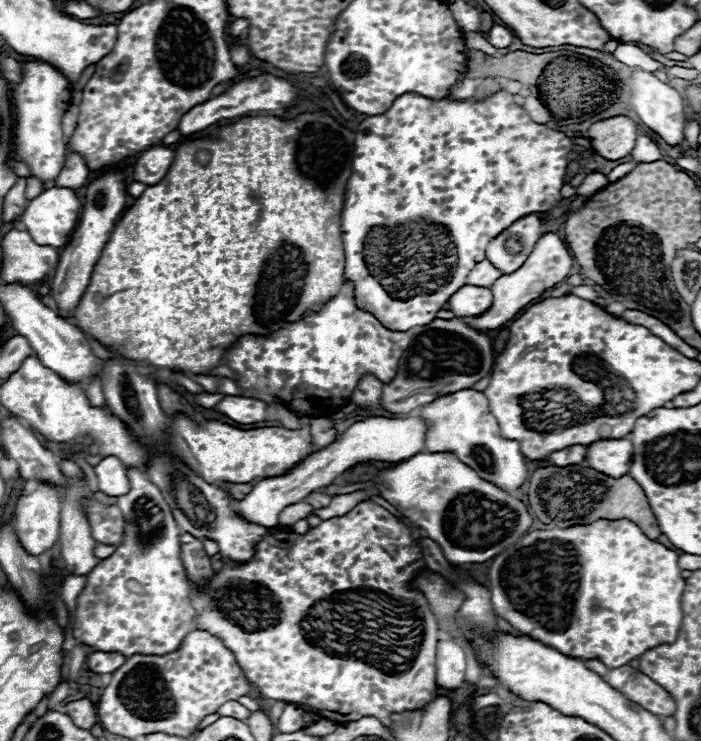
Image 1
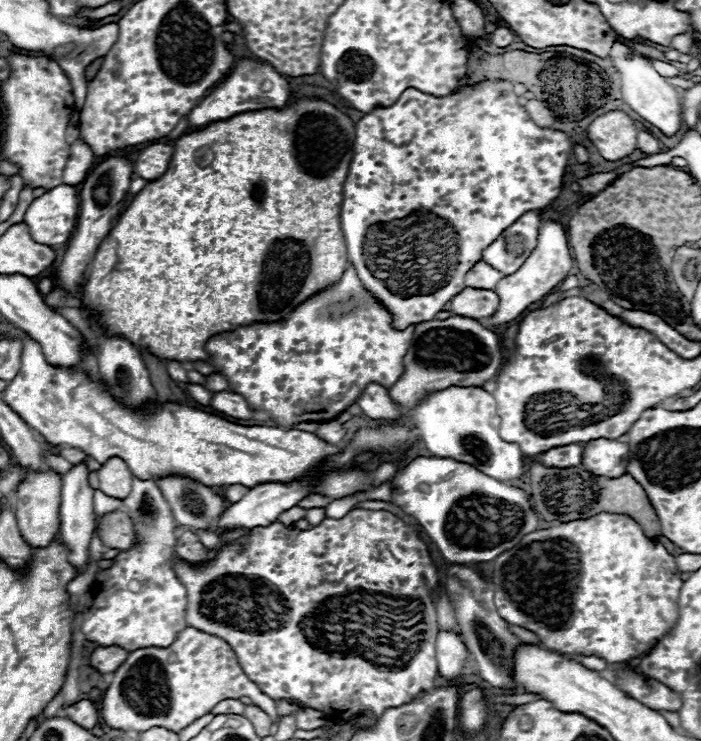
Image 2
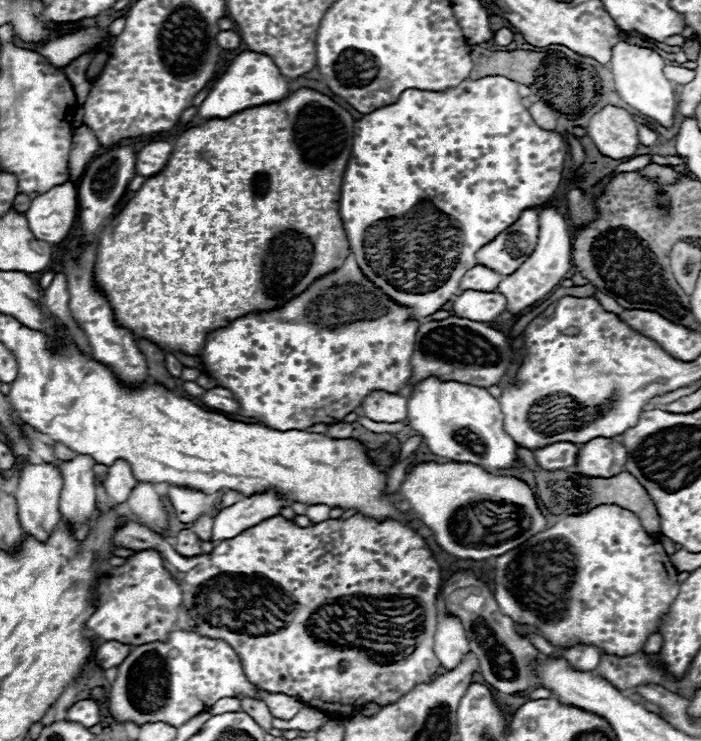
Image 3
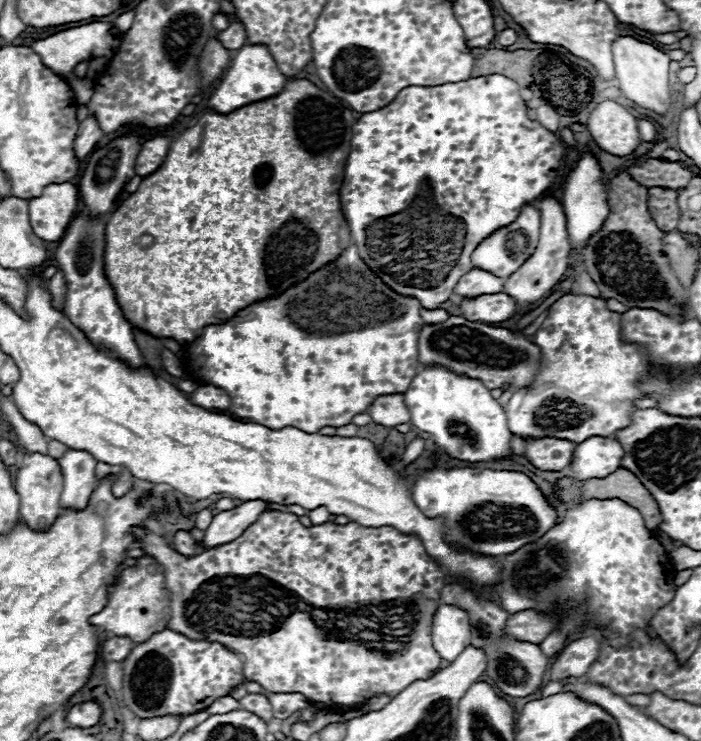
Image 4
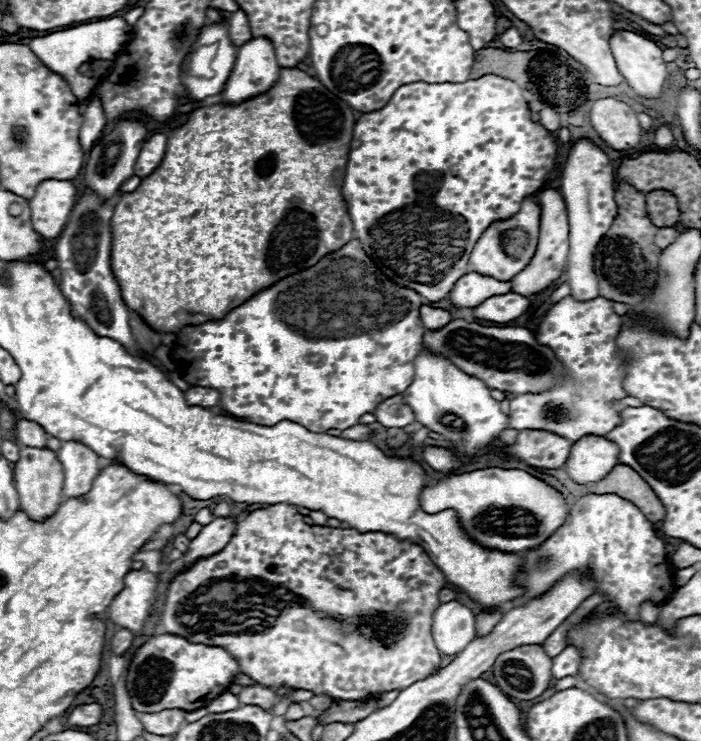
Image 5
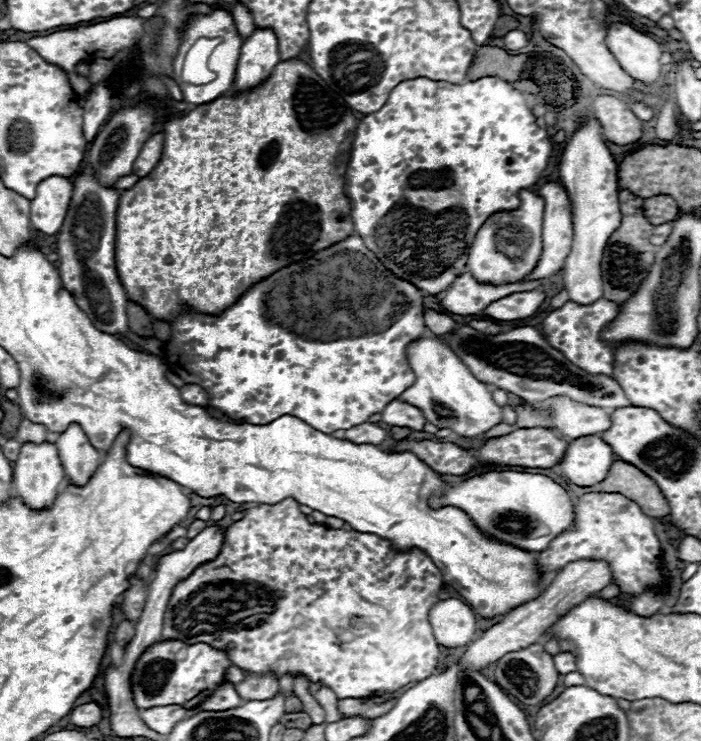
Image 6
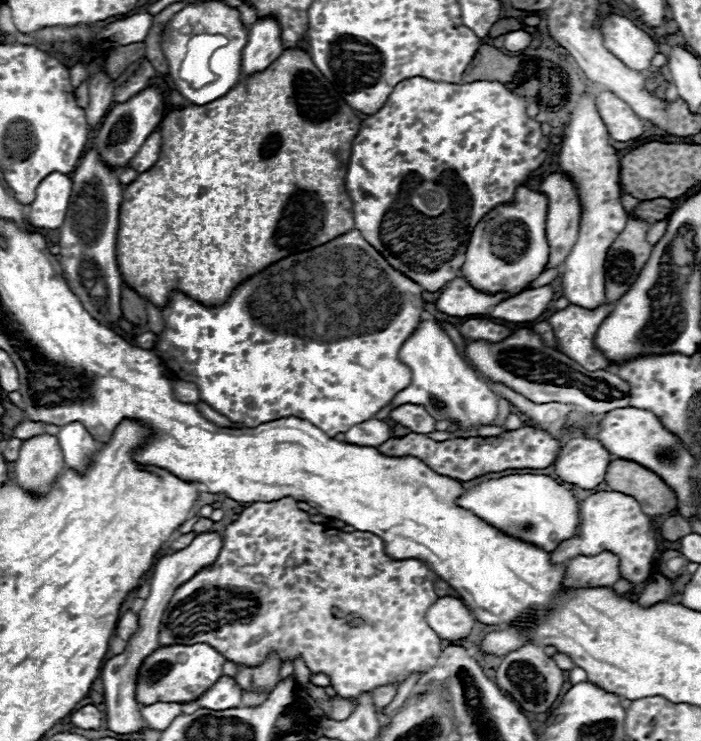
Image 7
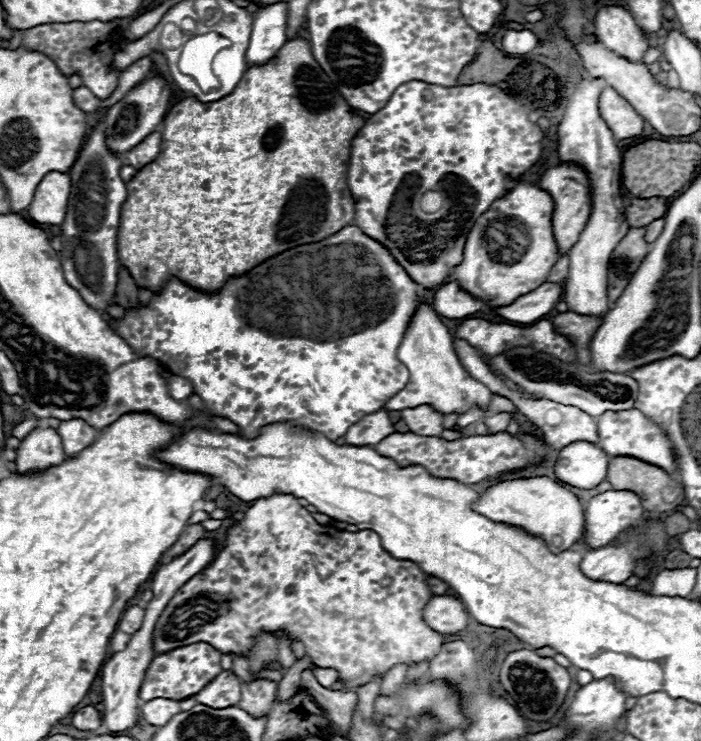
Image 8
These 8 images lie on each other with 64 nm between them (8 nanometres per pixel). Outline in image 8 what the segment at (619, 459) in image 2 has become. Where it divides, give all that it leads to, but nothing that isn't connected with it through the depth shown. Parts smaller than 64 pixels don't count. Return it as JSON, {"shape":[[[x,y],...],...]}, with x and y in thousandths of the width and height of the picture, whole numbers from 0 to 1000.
{"shape":[[[810,599],[796,610],[790,642],[813,656],[845,661],[867,637],[867,613],[850,599]]]}

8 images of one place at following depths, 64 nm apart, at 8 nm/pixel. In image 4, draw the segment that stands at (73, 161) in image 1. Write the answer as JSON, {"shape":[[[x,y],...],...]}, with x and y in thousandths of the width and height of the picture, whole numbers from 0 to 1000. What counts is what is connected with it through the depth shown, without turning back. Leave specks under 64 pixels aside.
{"shape":[[[126,157],[117,162],[111,181],[108,181],[108,211],[114,211],[114,216],[120,216],[143,192],[146,186],[146,175],[140,170],[140,162],[134,157]]]}

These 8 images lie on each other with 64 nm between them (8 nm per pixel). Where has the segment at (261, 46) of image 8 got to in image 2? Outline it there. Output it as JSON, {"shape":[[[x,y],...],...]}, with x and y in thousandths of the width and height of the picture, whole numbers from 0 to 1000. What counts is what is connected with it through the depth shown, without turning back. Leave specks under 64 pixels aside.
{"shape":[[[342,78],[337,81],[331,97],[308,116],[300,130],[294,130],[268,157],[271,173],[282,173],[291,167],[300,167],[305,162],[322,162],[342,151],[354,148],[371,148],[371,146],[402,146],[411,138],[414,130],[414,113],[411,108],[394,97],[394,92],[377,81],[359,81],[359,78]]]}

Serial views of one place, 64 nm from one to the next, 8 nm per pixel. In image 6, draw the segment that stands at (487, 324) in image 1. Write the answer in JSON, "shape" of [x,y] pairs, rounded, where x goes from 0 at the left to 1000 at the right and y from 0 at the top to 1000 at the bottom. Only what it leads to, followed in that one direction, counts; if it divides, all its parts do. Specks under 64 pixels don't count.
{"shape":[[[779,246],[776,251],[767,254],[767,262],[776,267],[776,302],[773,302],[773,348],[762,367],[750,378],[770,378],[793,370],[802,359],[807,345],[813,343],[816,335],[816,321],[819,321],[819,305],[816,305],[816,273],[810,267],[810,259],[802,246]]]}

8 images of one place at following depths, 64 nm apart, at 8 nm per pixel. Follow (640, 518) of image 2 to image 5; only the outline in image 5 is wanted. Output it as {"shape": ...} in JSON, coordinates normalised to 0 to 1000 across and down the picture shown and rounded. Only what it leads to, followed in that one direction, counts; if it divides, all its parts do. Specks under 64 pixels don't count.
{"shape":[[[879,626],[862,648],[842,653],[842,664],[890,669],[893,675],[902,675],[919,691],[919,696],[924,696],[924,702],[930,704],[939,704],[950,696],[950,686],[936,669],[936,664],[924,656],[924,650],[907,634],[902,634],[893,626]]]}

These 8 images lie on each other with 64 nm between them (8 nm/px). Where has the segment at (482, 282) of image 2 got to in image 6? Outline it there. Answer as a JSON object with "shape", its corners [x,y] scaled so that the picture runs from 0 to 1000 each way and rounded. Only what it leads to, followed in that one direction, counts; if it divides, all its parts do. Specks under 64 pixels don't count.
{"shape":[[[670,370],[653,372],[642,389],[631,399],[631,418],[642,424],[656,424],[656,426],[685,426],[702,408],[728,399],[733,394],[753,394],[773,386],[773,378],[762,381],[745,381],[745,383],[722,383],[722,386],[699,386],[699,383],[679,383]]]}

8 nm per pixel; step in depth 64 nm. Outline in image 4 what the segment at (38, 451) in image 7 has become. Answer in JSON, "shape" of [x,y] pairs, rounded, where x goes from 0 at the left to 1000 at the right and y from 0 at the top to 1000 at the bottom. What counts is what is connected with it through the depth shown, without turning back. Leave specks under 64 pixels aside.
{"shape":[[[34,610],[29,629],[23,634],[20,659],[29,669],[29,699],[51,715],[68,713],[74,702],[88,691],[86,686],[86,664],[88,664],[88,634],[80,618],[57,610]]]}

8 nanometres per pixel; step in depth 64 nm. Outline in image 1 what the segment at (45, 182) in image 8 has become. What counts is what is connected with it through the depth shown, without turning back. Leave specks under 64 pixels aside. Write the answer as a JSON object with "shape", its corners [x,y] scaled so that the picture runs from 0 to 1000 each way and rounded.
{"shape":[[[74,251],[68,256],[63,256],[57,265],[51,265],[40,281],[31,289],[31,305],[43,313],[46,324],[57,332],[77,332],[77,335],[88,335],[94,332],[100,316],[106,313],[111,294],[114,294],[114,270],[108,265],[108,259],[103,254],[83,254]]]}

